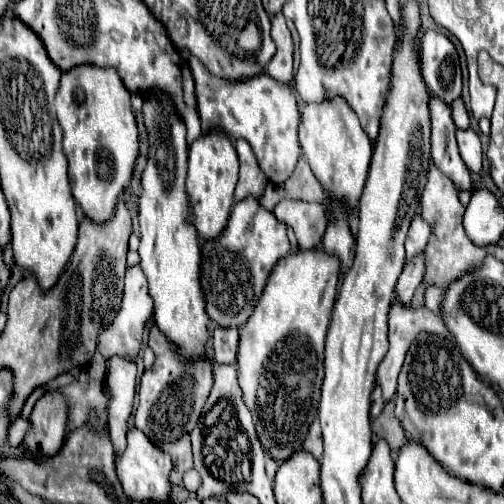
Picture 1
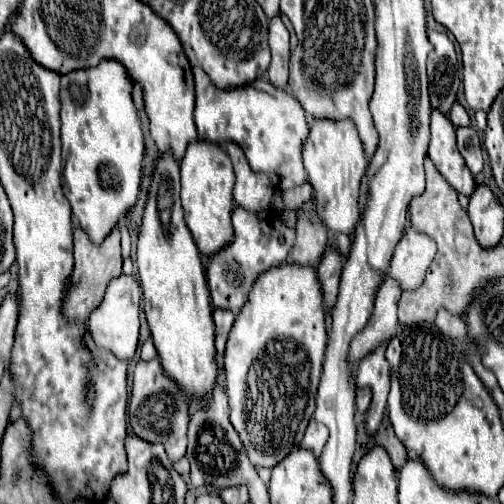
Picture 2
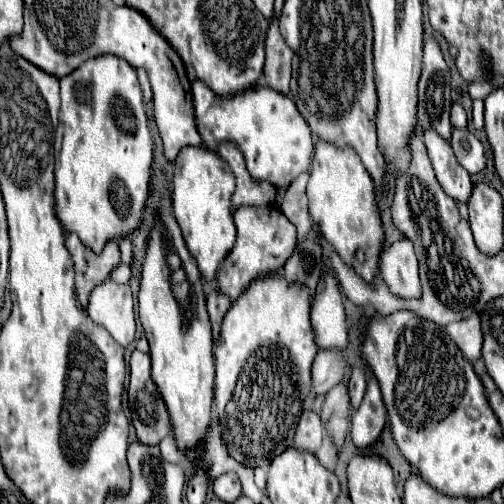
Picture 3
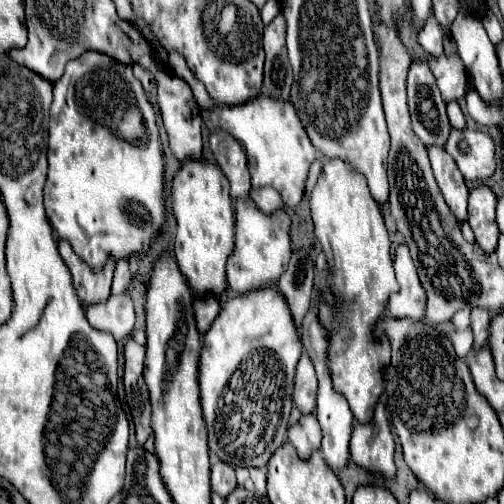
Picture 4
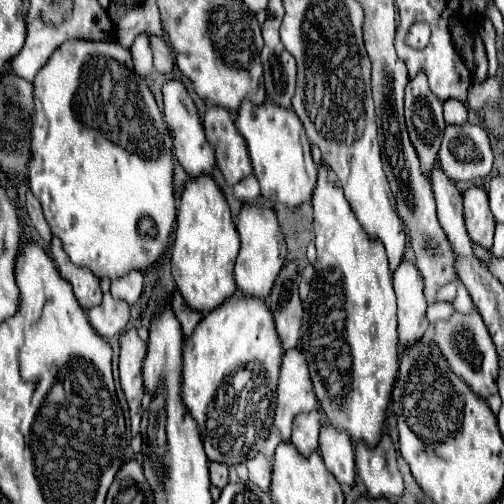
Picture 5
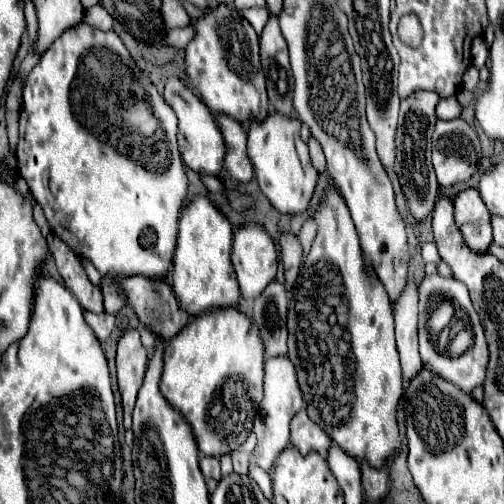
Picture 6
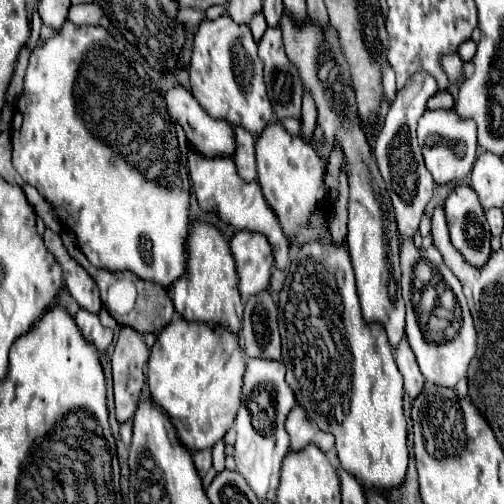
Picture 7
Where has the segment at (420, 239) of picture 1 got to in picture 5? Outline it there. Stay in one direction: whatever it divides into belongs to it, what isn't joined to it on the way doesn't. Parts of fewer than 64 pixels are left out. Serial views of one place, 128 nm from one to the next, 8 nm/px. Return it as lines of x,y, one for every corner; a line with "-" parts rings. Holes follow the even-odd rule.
404,260
394,272
394,292
398,304
398,340
402,350
406,350
428,330
424,282
412,262

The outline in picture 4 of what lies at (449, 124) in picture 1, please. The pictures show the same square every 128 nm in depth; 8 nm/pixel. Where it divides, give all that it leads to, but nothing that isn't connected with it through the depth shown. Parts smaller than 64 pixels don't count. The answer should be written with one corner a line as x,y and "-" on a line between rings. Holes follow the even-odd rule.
428,148
428,156
438,188
448,208
456,216
458,224
462,224
466,220
466,204
468,204
468,188
464,184
464,178
460,176
456,162
452,160
452,156
448,156
448,152
444,152
444,148

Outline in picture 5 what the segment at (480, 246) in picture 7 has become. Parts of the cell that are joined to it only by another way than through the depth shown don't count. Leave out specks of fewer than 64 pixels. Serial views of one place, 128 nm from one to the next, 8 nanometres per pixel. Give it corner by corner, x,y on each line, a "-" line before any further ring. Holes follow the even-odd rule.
468,188
462,198
464,198
464,222
468,236
474,244
482,248
492,246
492,236
494,236
494,216
488,208
488,198
486,198
484,188

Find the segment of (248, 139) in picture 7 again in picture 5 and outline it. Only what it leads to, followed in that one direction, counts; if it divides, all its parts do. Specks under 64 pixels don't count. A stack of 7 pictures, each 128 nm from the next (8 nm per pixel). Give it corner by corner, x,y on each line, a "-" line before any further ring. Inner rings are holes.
208,106
204,114
204,128
210,144
216,150
218,168
230,186
238,184
242,178
252,174
246,142
238,132
234,118
228,110

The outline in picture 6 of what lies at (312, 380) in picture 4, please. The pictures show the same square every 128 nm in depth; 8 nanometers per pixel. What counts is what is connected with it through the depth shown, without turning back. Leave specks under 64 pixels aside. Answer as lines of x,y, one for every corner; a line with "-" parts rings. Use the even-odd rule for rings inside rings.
288,356
282,358
268,358
264,362
264,398
260,402
260,412
254,418
252,432
256,434
256,448
252,456
256,464
266,472
272,472
278,454
290,444
290,430
288,424
296,412
304,408
304,398
300,396
300,388
296,384
296,372

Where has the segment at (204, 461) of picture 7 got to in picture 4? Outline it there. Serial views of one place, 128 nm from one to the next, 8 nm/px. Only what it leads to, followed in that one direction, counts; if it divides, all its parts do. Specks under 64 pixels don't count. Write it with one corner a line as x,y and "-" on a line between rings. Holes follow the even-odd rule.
216,462
210,472
212,472
212,490
218,492
222,498
226,498
228,492
232,492
232,488
236,488
234,468
230,464

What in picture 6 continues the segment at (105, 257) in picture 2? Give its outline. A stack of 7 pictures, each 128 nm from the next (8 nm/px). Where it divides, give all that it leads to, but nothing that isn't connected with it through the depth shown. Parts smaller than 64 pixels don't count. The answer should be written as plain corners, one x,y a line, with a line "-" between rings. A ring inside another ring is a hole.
50,232
46,236
46,240
48,240
48,248
50,248
52,256
54,256
54,262
58,266
58,272
60,272
60,276
64,280
64,286
76,296
76,300
80,302
80,306
84,310
102,312
104,310
104,306
102,306
102,290
100,290
100,286
94,286
88,280
78,256
56,234

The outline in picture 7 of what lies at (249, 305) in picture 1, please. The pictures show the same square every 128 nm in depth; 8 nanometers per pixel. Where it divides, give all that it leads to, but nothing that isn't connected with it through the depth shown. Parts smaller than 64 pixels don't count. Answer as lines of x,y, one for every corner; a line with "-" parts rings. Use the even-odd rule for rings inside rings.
236,232
230,240
230,250
236,260
236,272
240,278
240,294
244,298
260,294
270,286
272,272
272,248
268,240
256,232

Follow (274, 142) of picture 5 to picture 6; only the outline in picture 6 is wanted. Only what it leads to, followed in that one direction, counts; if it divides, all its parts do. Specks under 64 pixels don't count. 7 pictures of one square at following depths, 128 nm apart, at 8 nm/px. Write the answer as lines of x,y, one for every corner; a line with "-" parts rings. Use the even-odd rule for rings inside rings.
270,114
268,120
262,120
260,124
250,124
248,130
248,156
254,164
258,186
264,192
264,196
270,200
270,204
278,212
286,212
286,214
300,214
300,212
304,214
318,182
318,178
314,178
318,176
316,170
314,168
304,170
302,160
298,156
296,150
298,130
300,130
300,122
296,118
288,120
286,116
280,114
-
306,172
312,172
314,176
308,176

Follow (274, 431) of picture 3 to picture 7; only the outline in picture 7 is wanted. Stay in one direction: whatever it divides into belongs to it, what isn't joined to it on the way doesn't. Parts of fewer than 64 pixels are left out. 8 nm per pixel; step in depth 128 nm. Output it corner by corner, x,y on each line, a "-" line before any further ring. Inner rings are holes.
176,316
160,330
148,358
148,392
152,402
168,414
178,440
192,450
212,448
238,412
244,360
240,340
224,328
212,328
198,322
186,322

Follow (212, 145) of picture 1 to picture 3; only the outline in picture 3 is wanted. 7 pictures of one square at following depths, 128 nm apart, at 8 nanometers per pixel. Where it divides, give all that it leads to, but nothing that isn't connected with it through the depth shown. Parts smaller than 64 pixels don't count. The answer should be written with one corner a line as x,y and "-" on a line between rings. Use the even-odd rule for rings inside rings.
184,146
174,160
174,178
172,178
172,208
176,222
180,224
188,252
198,264
198,270
204,280
214,280
220,264
236,242
236,228
232,222
232,188
234,176
228,164
220,160
218,154
206,148

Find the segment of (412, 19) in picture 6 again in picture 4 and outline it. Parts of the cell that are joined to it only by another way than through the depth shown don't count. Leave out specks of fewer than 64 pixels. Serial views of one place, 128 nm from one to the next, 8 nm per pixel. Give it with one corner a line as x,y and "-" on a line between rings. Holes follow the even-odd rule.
432,14
430,20
426,22
426,26
422,28
422,32
418,34
418,44
420,44
428,54
436,54
436,52
442,52
442,40
444,40
444,32
442,32
438,20
436,20
434,14

